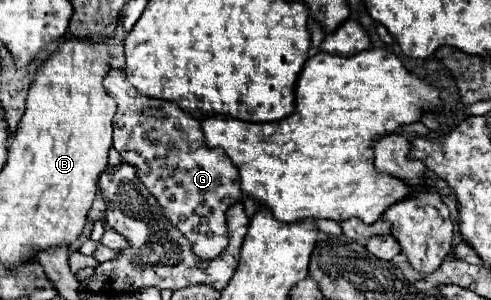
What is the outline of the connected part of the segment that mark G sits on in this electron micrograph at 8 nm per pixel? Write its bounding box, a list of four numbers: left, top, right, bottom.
[104,70,242,262]

